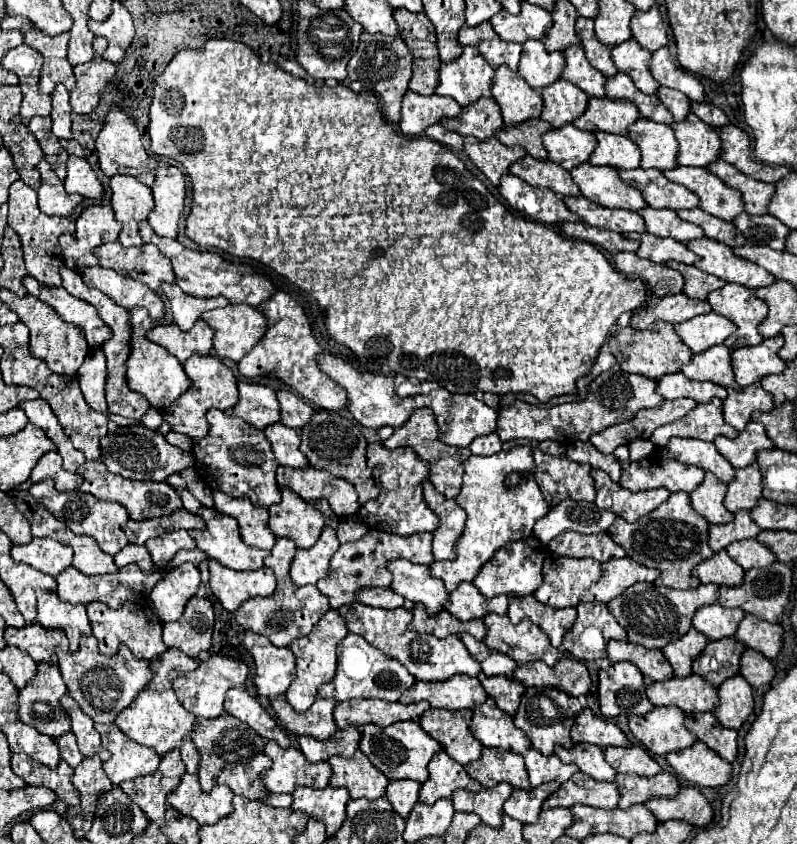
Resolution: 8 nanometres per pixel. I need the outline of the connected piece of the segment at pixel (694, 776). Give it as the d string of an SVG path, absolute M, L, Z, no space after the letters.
M700 740L694 742L690 748L670 752L670 756L664 758L676 770L678 776L696 786L716 788L730 780L732 766Z

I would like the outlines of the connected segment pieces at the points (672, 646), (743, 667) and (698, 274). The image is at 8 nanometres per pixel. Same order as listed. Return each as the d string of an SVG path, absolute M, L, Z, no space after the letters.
M690 628L686 632L686 636L674 640L666 648L662 648L662 654L670 662L670 666L674 670L674 676L682 678L682 676L692 674L692 670L690 670L692 660L698 658L698 654L706 646L706 642L708 640L706 640L706 636L702 632L698 632L696 628Z
M744 650L740 656L740 674L752 688L760 688L774 678L774 666L756 650Z
M666 262L668 268L678 270L684 276L684 294L688 298L696 298L696 300L706 300L706 296L718 288L722 288L726 282L718 280L716 276L710 276L690 264L680 264L680 262Z

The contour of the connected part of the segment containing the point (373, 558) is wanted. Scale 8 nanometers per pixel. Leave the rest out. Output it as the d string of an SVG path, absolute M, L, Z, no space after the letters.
M368 530L368 534L364 534L360 540L350 542L350 544L342 544L338 548L338 552L332 556L330 560L330 576L318 580L316 588L328 596L330 606L332 608L340 608L344 604L354 602L356 592L364 586L382 586L388 588L390 580L378 580L378 574L386 574L386 562L388 560L396 560L396 558L406 558L410 562L418 562L418 564L432 564L434 556L432 556L432 534L430 532L422 532L422 534L414 534L414 536L394 536L390 532L384 530Z

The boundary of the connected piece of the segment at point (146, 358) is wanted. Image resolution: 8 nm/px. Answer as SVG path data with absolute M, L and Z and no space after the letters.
M132 308L130 310L130 326L132 326L132 340L130 340L130 356L126 360L126 382L128 388L142 394L152 408L166 410L182 392L190 388L190 378L186 376L182 364L176 356L170 356L166 348L156 346L146 338L146 332L154 326L148 312L144 308Z

